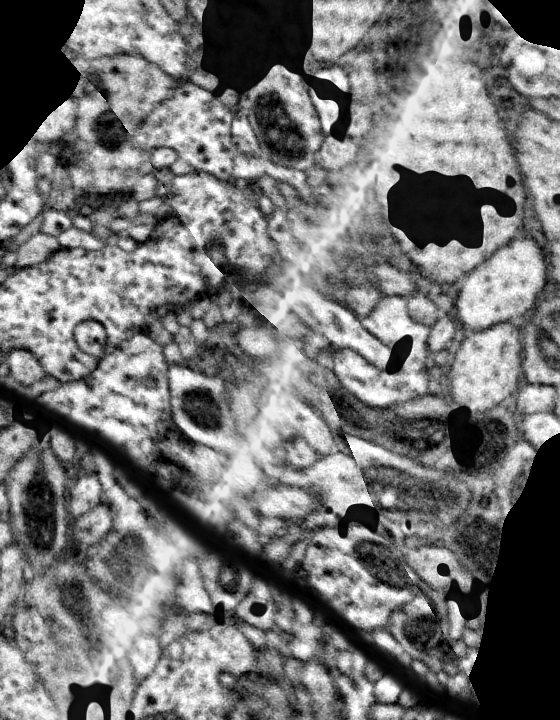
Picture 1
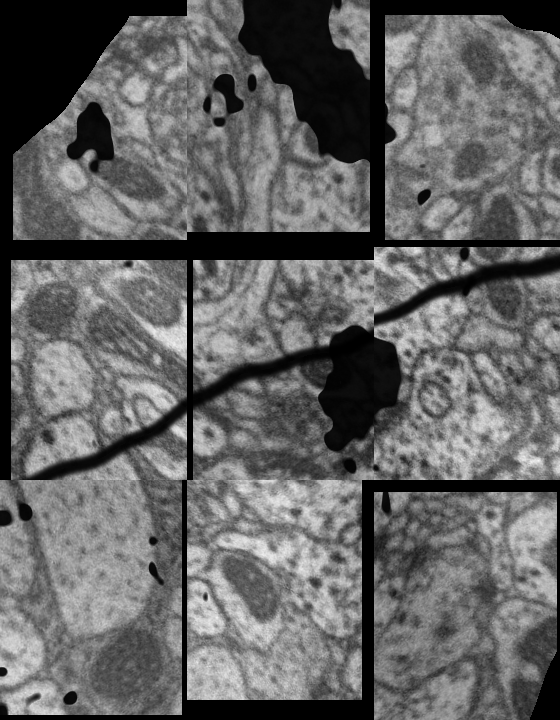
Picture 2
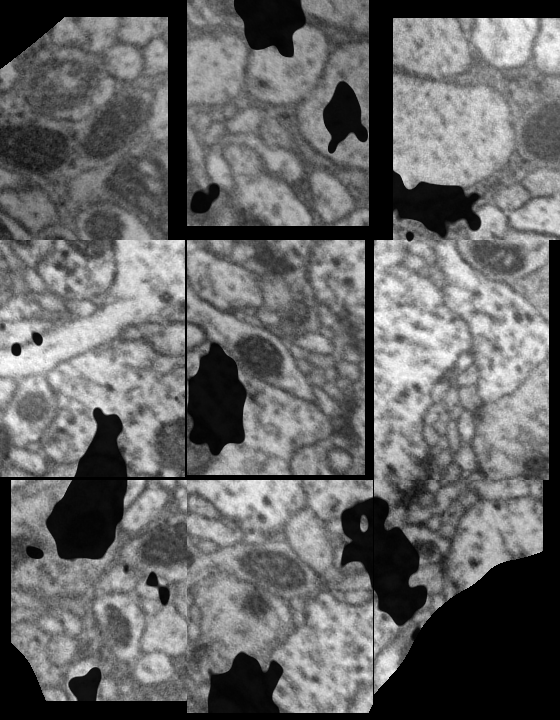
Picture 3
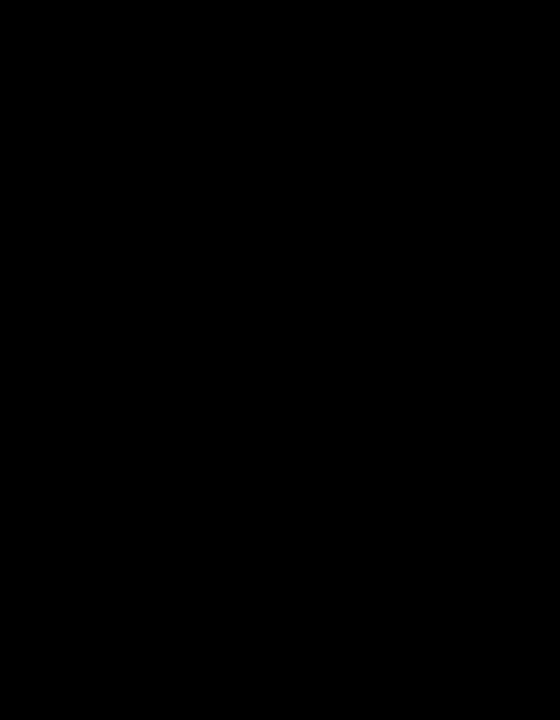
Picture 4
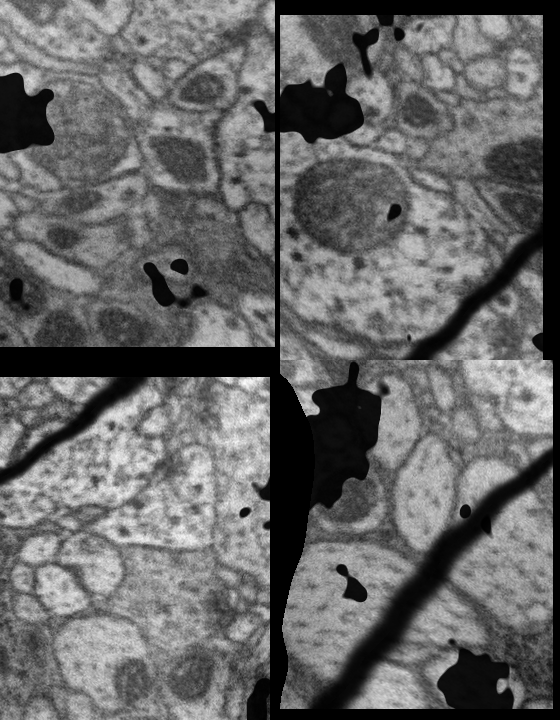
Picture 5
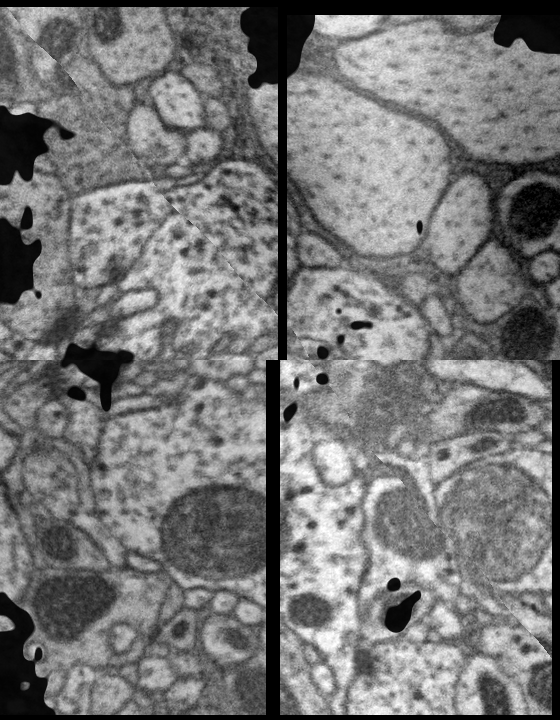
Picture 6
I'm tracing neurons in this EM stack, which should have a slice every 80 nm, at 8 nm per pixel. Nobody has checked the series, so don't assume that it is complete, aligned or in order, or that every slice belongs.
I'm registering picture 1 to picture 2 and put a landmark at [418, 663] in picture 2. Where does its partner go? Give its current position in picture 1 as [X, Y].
[115, 68]

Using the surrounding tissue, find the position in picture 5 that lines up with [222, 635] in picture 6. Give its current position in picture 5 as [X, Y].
[371, 96]

